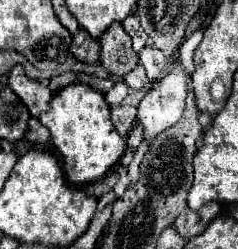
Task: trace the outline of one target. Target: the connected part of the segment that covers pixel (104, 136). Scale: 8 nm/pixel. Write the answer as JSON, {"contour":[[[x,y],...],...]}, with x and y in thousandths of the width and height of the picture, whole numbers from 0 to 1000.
{"contour":[[[311,329],[227,378],[210,442],[168,458],[168,490],[210,522],[218,570],[269,635],[277,707],[311,739],[420,723],[529,602],[521,554],[462,490],[462,426],[445,418],[437,378],[345,329]]]}

